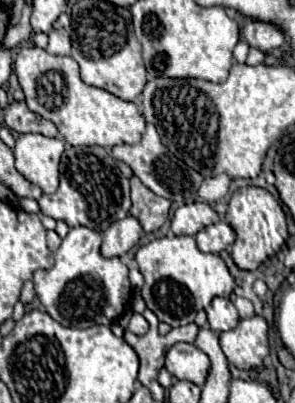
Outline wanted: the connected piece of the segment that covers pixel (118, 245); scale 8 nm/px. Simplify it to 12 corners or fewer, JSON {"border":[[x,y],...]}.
{"border":[[134,216],[102,234],[102,256],[124,256],[142,236]]}

